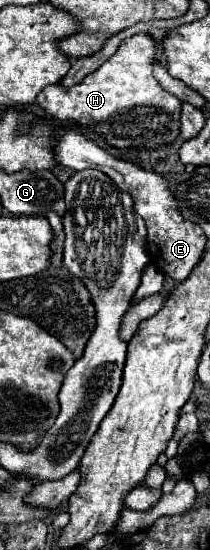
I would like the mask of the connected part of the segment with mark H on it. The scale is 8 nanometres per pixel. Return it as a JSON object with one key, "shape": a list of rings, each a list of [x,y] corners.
{"shape":[[[139,32],[125,38],[117,52],[81,84],[69,90],[65,90],[61,84],[47,86],[37,96],[37,104],[61,122],[71,122],[97,132],[113,148],[155,150],[159,146],[173,144],[179,138],[179,112],[183,102],[163,90],[155,80],[155,62],[159,62],[157,40],[149,32]]]}

